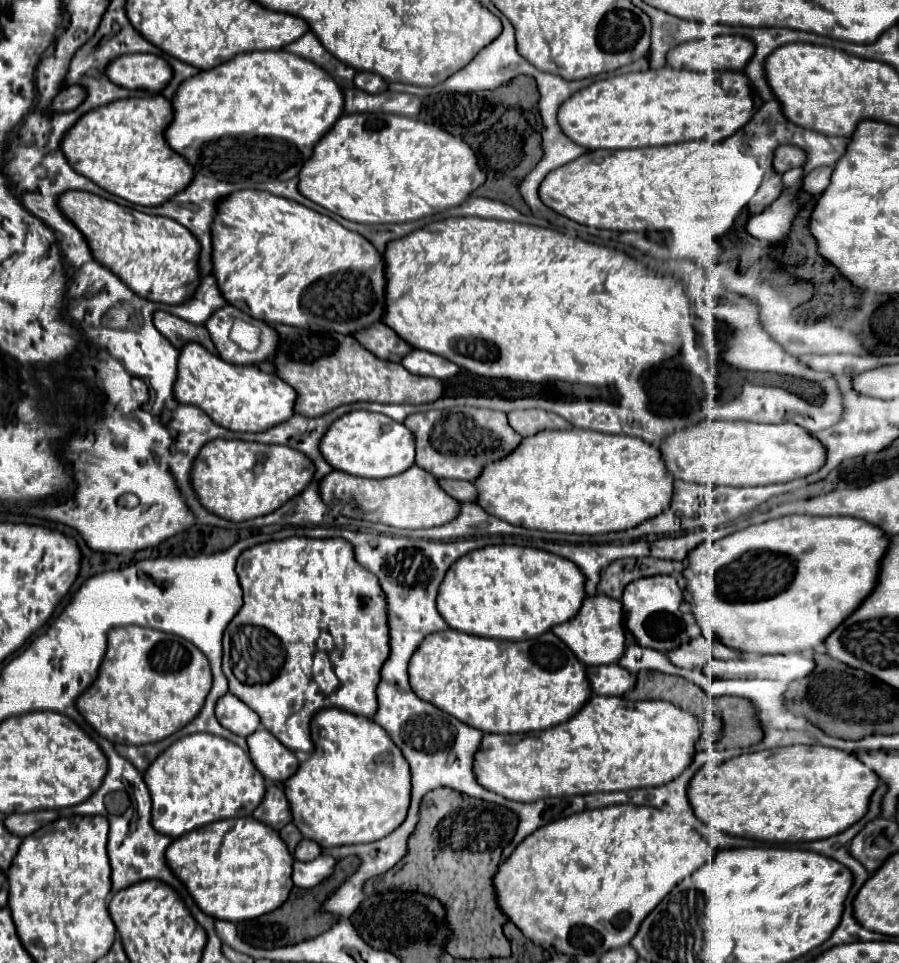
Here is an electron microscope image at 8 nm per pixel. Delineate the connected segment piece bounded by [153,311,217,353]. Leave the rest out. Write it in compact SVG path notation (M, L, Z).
M157 311L153 315L153 323L159 329L159 333L165 335L173 343L173 347L177 347L177 349L181 349L185 343L195 341L195 343L203 345L207 351L217 353L211 337L209 337L209 331L203 325L193 325L193 323L183 321L183 319L169 315L165 311Z

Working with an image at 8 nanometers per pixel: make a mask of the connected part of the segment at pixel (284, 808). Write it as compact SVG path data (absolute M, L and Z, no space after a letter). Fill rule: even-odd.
M269 785L267 795L263 797L263 803L253 811L253 817L261 823L267 823L275 831L281 831L287 823L291 823L291 807L283 789Z

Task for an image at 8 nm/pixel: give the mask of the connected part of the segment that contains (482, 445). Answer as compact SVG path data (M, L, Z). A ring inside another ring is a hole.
M453 407L443 411L415 413L405 419L405 425L415 433L417 457L415 463L437 479L463 479L475 483L489 463L495 463L513 453L523 437L509 425L503 411Z

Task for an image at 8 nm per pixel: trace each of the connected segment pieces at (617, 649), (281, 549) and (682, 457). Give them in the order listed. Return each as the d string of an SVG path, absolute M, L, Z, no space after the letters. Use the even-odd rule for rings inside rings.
M605 595L587 597L581 605L581 611L567 623L561 623L553 627L553 633L563 639L571 651L577 655L577 659L587 663L605 663L613 665L619 663L619 659L625 653L625 627L623 627L623 603L615 601Z
M289 537L281 541L267 541L259 543L247 551L243 551L237 559L237 575L239 583L243 587L243 607L233 617L233 621L227 625L223 635L223 673L229 679L229 691L237 695L243 703L247 703L253 711L259 713L261 725L271 731L287 749L291 751L313 751L311 741L311 719L315 713L327 707L345 709L355 715L373 717L377 713L377 685L381 681L381 669L385 661L389 659L391 647L389 647L389 617L387 617L387 595L383 593L379 579L357 563L353 545L345 539L309 539L309 537Z
M707 419L659 445L675 479L701 485L773 485L817 473L825 465L825 445L795 423L761 425Z

